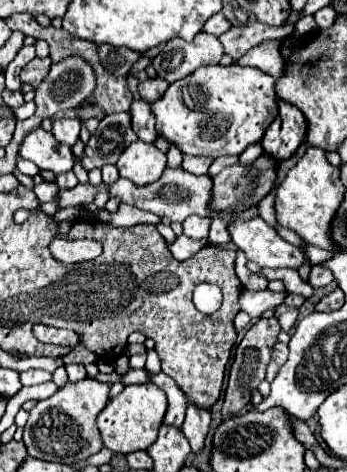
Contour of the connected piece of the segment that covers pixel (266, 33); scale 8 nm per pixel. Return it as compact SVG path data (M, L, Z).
M250 20L248 24L232 24L232 28L228 32L224 32L222 36L218 36L218 40L222 42L224 52L228 56L232 56L232 60L236 62L250 48L254 48L266 40L284 40L290 36L292 30L294 30L294 24L290 24L290 22L286 26L272 28L272 26L262 26L256 20Z

